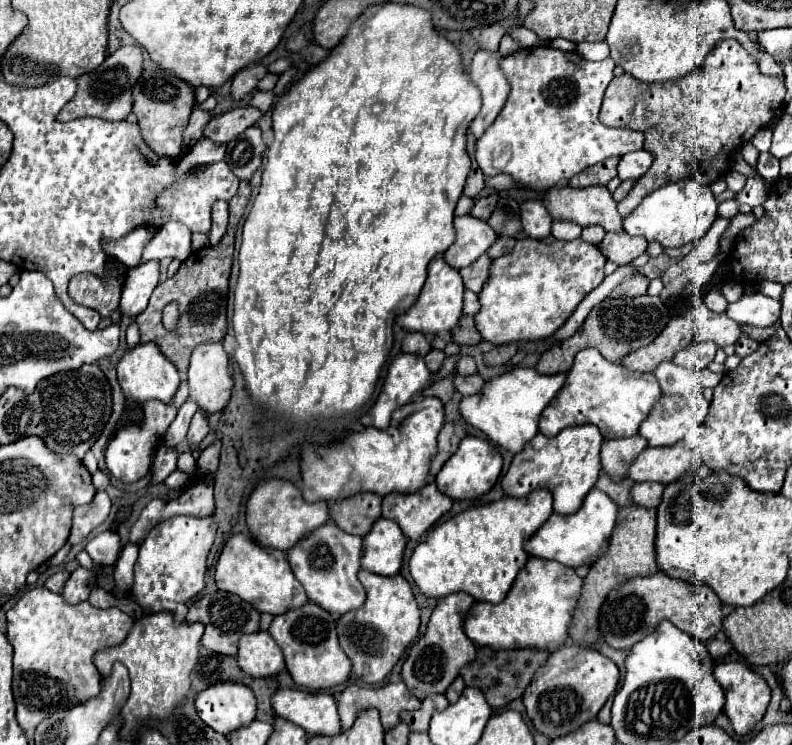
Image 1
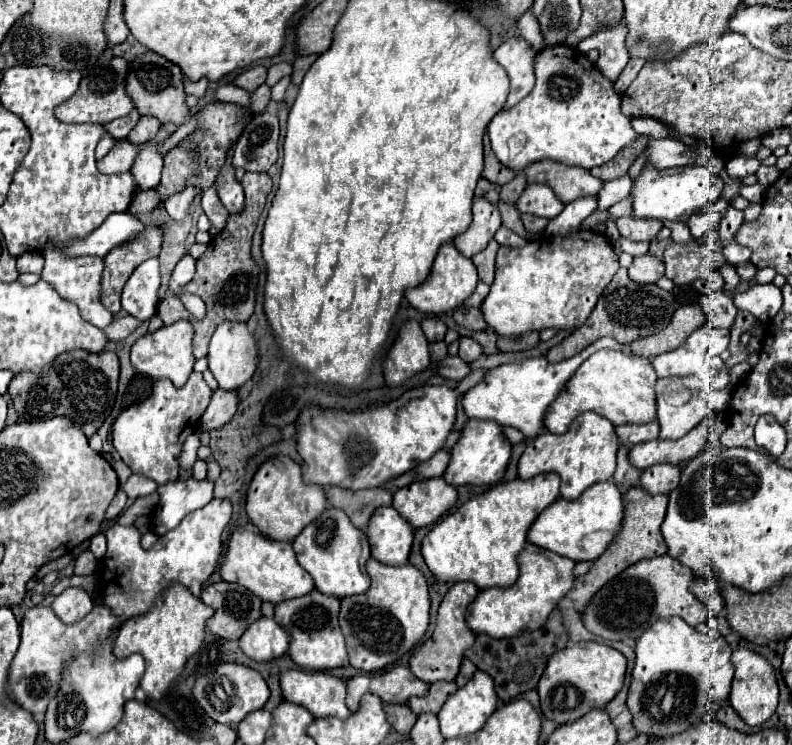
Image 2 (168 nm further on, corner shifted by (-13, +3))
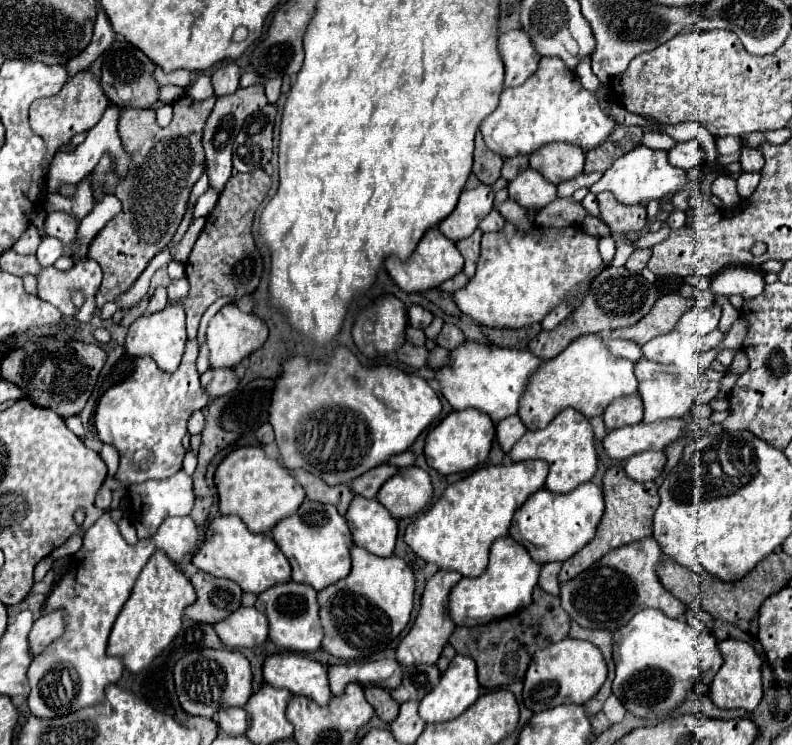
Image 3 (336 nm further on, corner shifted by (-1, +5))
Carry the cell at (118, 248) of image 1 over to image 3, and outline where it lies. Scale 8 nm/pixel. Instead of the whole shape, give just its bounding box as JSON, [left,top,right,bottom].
[36,237,62,267]

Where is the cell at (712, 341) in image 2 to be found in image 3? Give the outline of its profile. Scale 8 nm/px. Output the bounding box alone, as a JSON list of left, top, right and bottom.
[676,303,722,335]

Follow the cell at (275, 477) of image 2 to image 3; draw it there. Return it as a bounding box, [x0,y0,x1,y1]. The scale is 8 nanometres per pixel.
[214,447,304,533]

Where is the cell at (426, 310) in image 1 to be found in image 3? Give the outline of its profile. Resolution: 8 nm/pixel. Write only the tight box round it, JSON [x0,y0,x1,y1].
[386,227,464,293]

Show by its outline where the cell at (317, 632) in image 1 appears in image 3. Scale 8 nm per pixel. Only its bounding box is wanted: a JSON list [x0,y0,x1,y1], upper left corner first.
[256,583,322,653]

